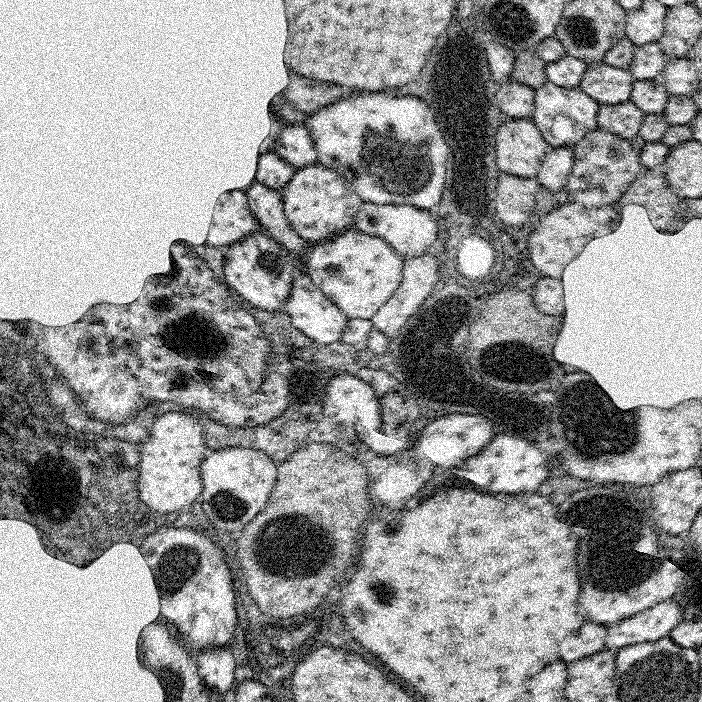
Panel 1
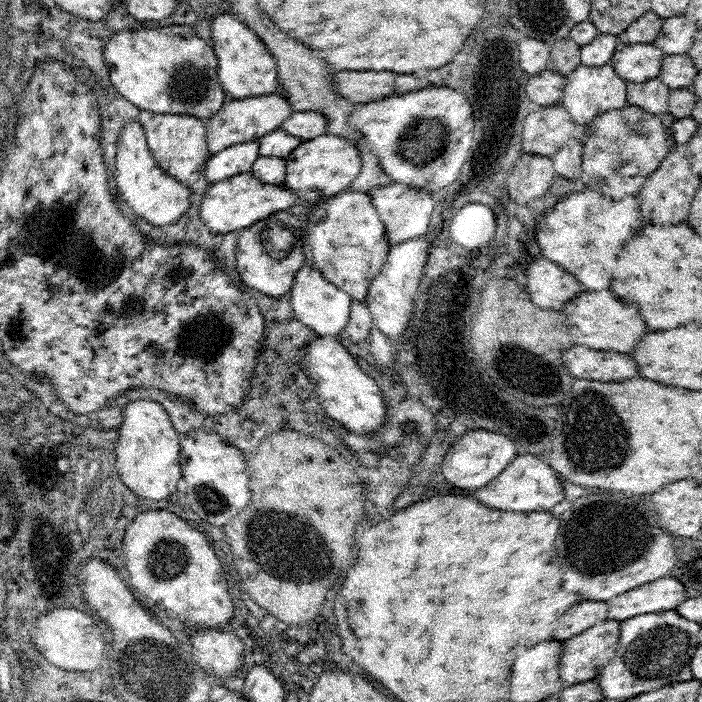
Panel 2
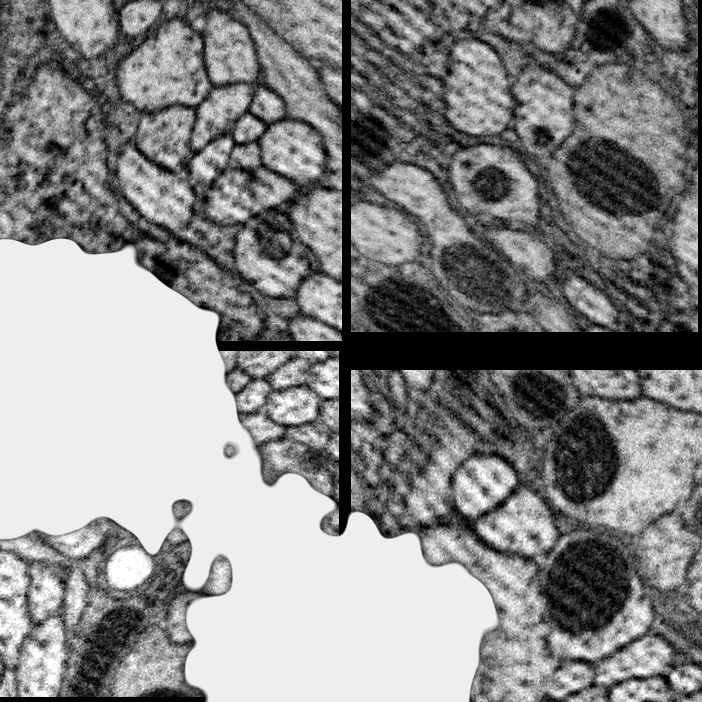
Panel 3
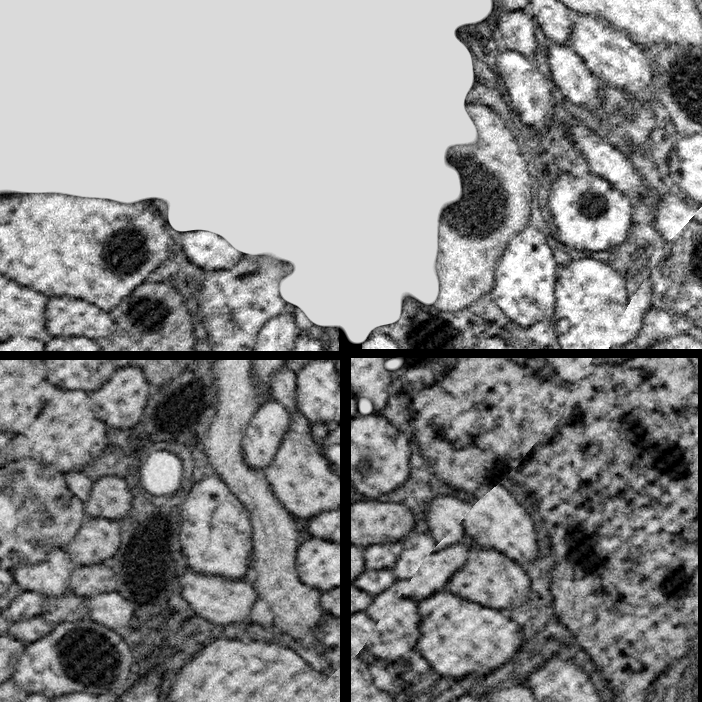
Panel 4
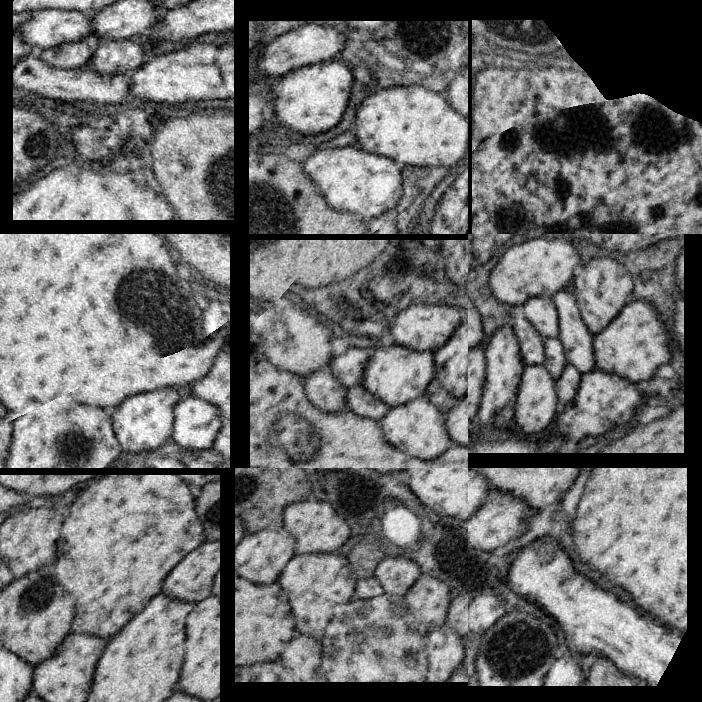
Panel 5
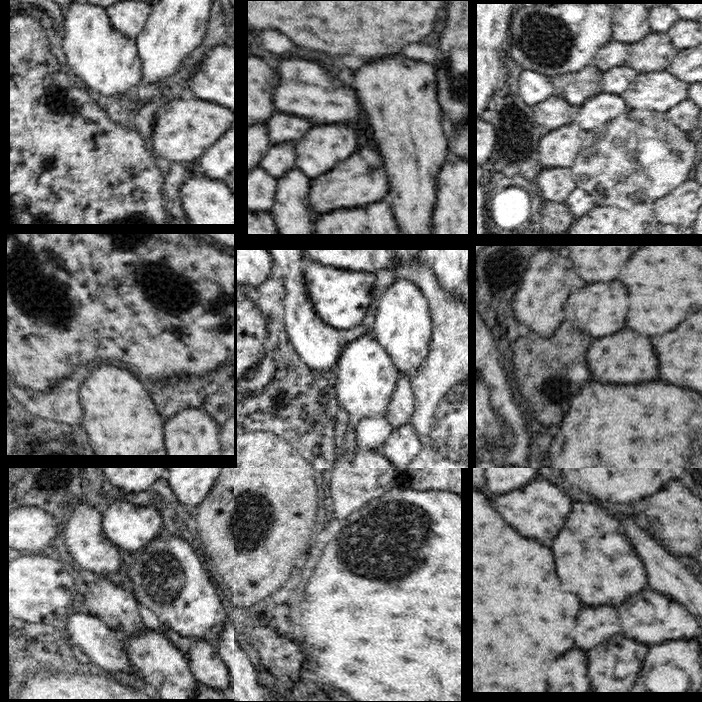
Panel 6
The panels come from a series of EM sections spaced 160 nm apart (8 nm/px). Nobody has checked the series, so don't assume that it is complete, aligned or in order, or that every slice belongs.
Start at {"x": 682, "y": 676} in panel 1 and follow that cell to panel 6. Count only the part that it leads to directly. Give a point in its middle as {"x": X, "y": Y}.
{"x": 674, "y": 672}

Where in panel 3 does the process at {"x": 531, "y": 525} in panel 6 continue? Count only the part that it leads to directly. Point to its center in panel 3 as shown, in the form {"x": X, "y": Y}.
{"x": 521, "y": 523}

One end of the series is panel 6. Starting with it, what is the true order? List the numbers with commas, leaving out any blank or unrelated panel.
6, 5, 4, 3, 2, 1

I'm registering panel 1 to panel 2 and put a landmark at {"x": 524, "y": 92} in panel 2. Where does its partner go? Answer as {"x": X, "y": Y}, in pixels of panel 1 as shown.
{"x": 491, "y": 105}

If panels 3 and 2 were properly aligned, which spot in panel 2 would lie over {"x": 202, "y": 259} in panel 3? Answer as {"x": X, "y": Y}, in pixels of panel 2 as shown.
{"x": 208, "y": 267}

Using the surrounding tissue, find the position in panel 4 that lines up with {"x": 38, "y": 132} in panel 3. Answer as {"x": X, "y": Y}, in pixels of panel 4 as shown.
{"x": 636, "y": 631}

